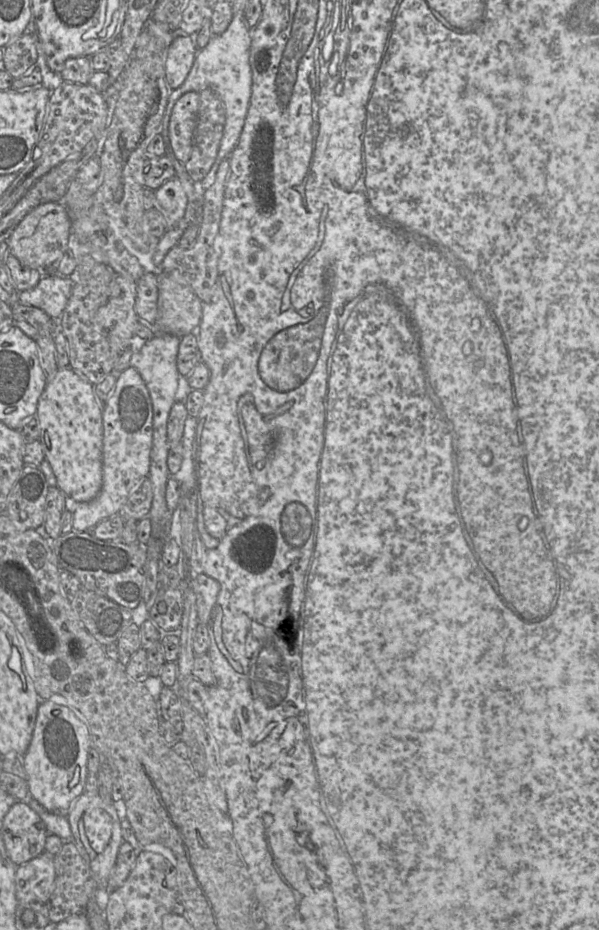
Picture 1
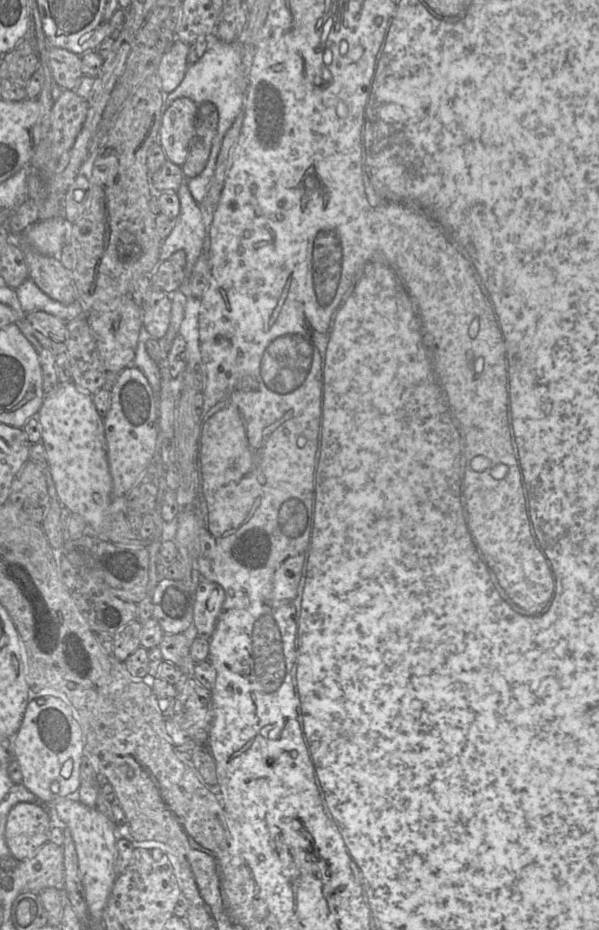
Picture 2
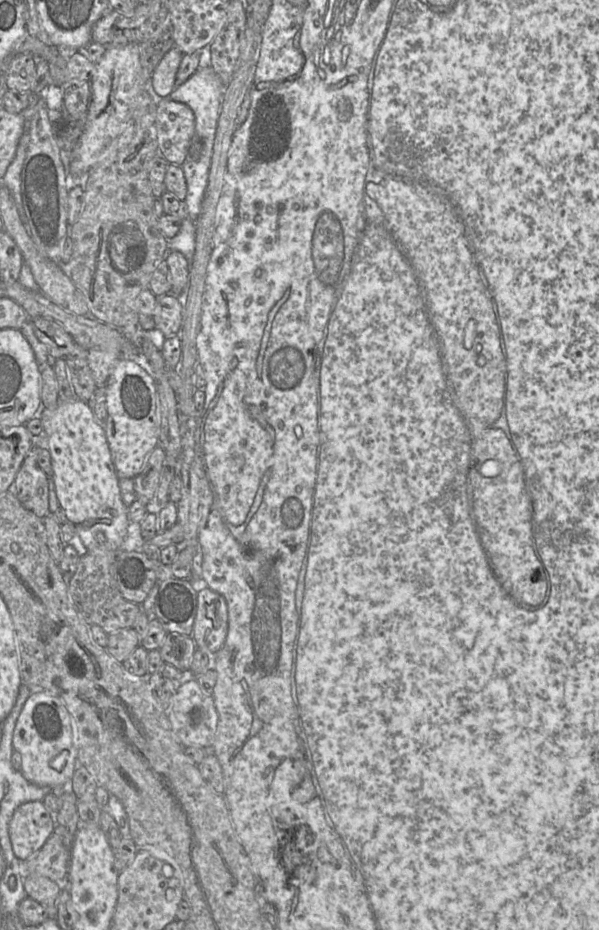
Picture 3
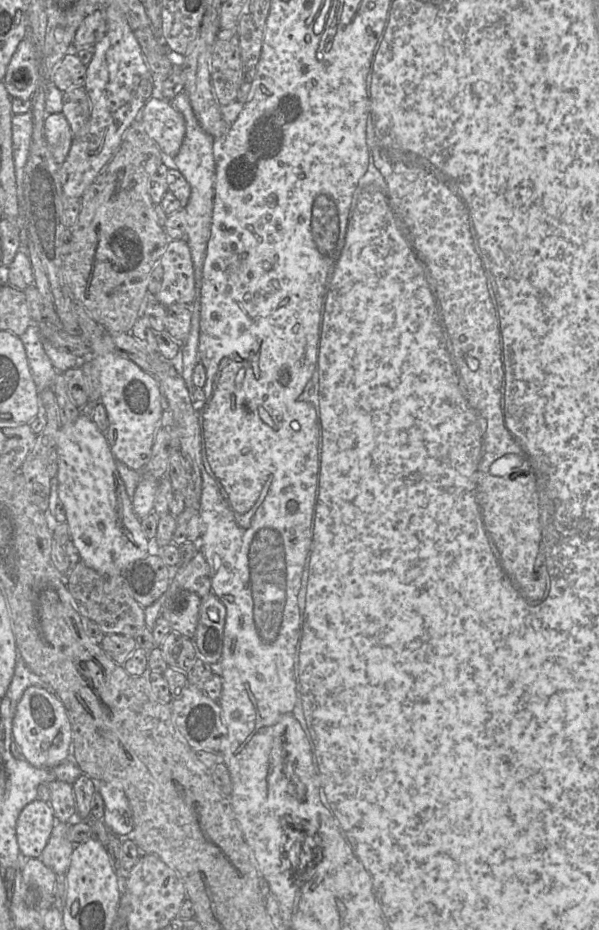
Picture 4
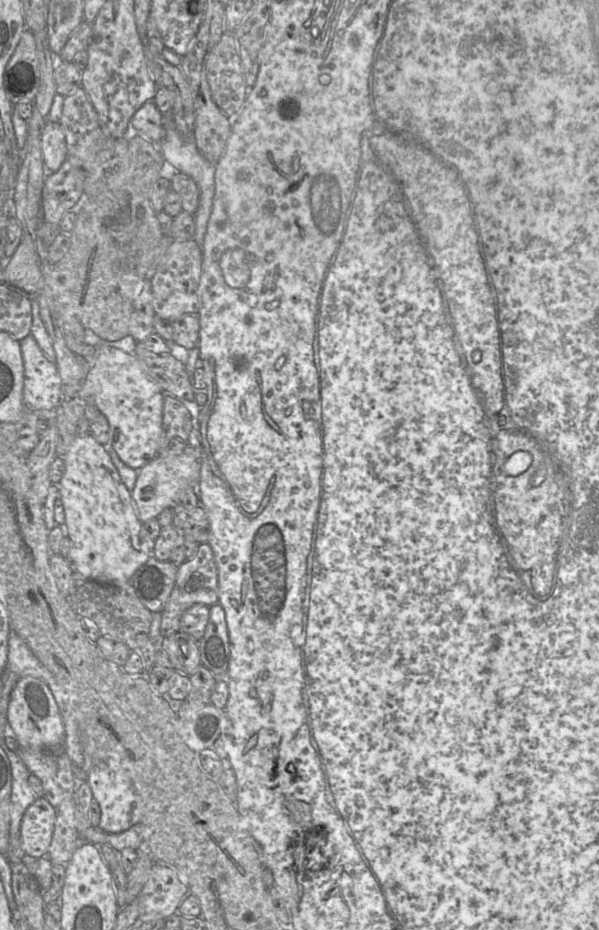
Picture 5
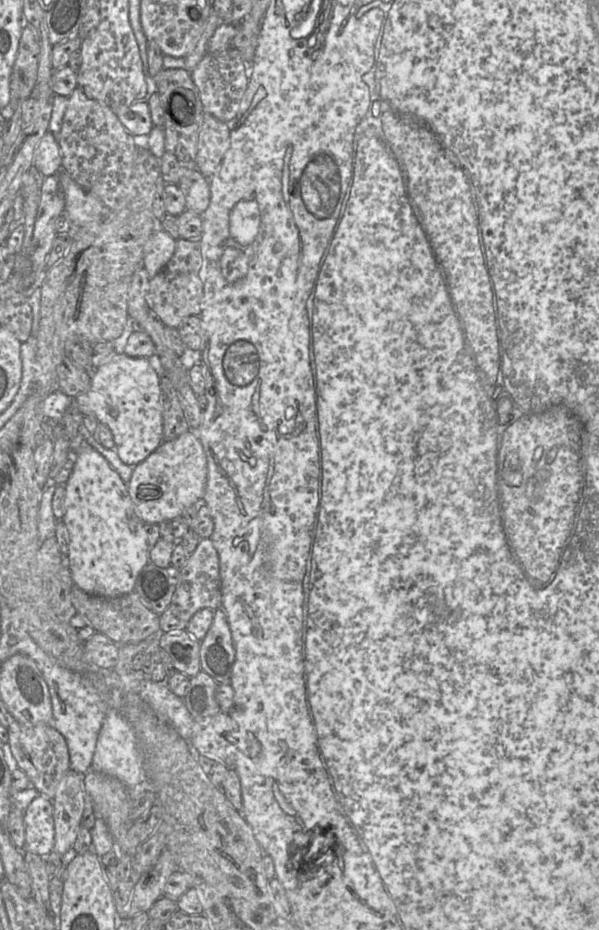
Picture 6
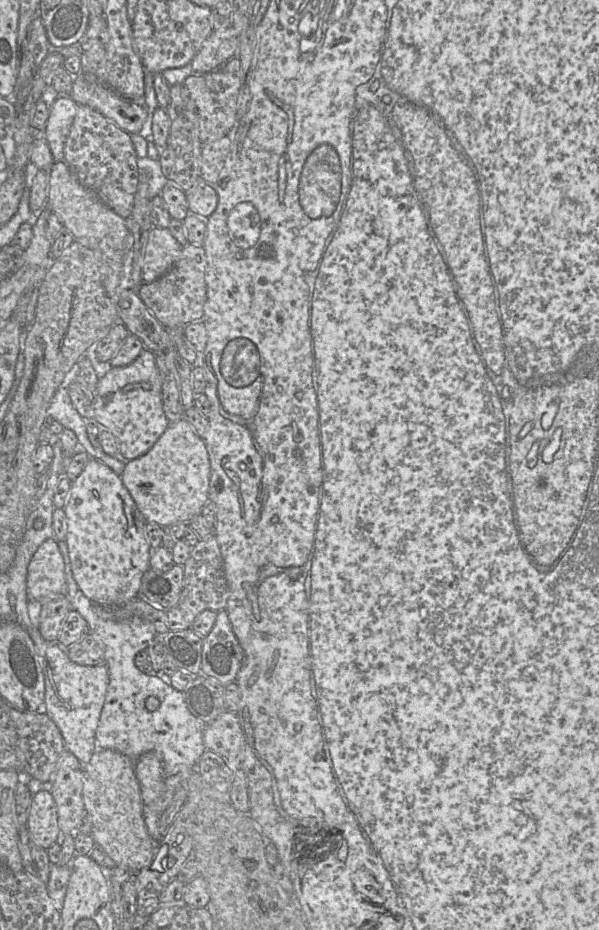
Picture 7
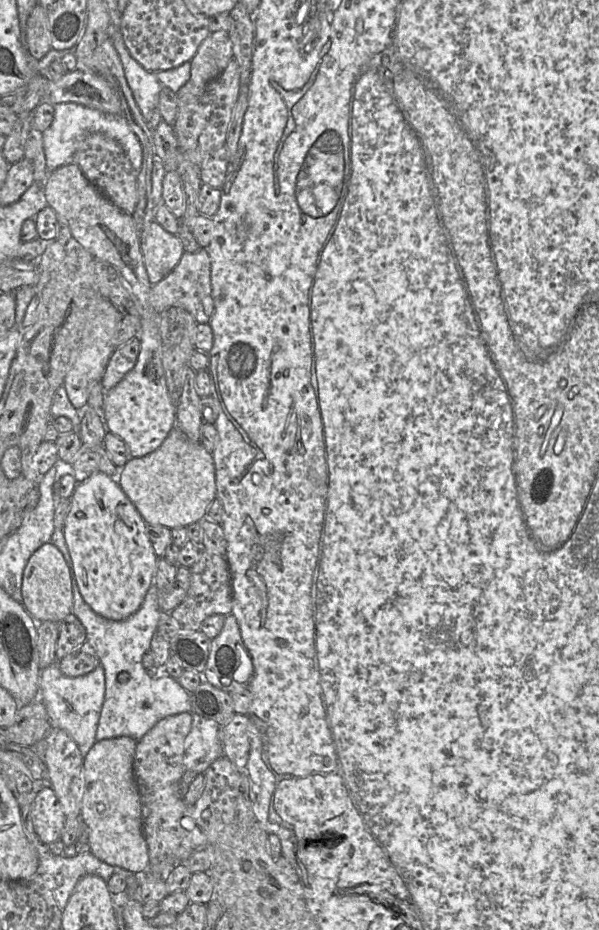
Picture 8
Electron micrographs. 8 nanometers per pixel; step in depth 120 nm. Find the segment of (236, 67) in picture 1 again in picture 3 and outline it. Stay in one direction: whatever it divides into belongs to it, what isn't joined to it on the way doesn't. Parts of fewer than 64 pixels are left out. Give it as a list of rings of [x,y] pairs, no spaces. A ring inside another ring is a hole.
[[[211,66],[199,67],[186,82],[175,87],[169,96],[162,97],[186,104],[195,116],[195,136],[186,160],[181,166],[187,184],[186,198],[182,202],[182,215],[192,221],[196,221],[201,212],[204,194],[208,185],[213,147],[225,88],[226,86]]]

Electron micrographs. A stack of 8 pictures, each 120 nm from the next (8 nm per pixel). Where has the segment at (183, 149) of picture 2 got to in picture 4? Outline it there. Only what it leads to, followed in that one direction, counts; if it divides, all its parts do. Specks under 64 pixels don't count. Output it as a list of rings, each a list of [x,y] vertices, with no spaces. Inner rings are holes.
[[[150,98],[139,120],[162,153],[174,157],[179,152],[185,137],[185,120],[169,101]]]

